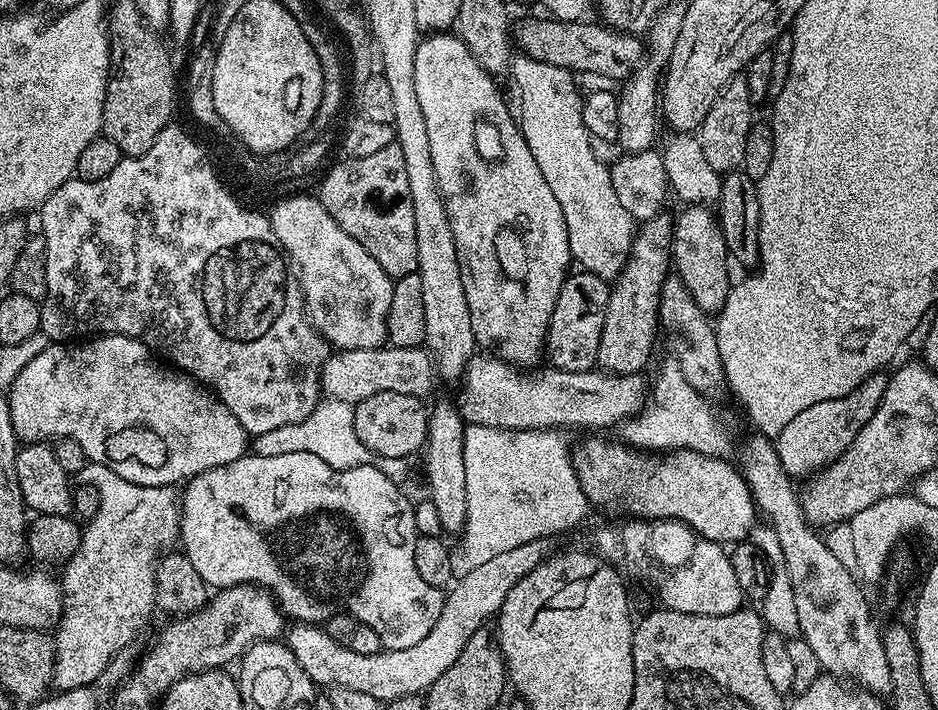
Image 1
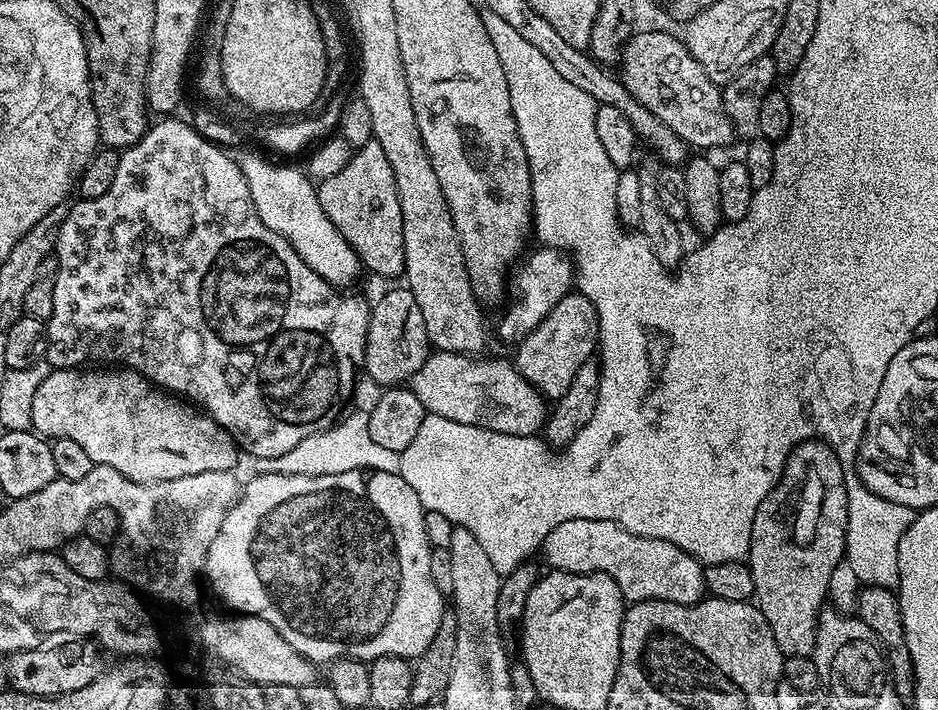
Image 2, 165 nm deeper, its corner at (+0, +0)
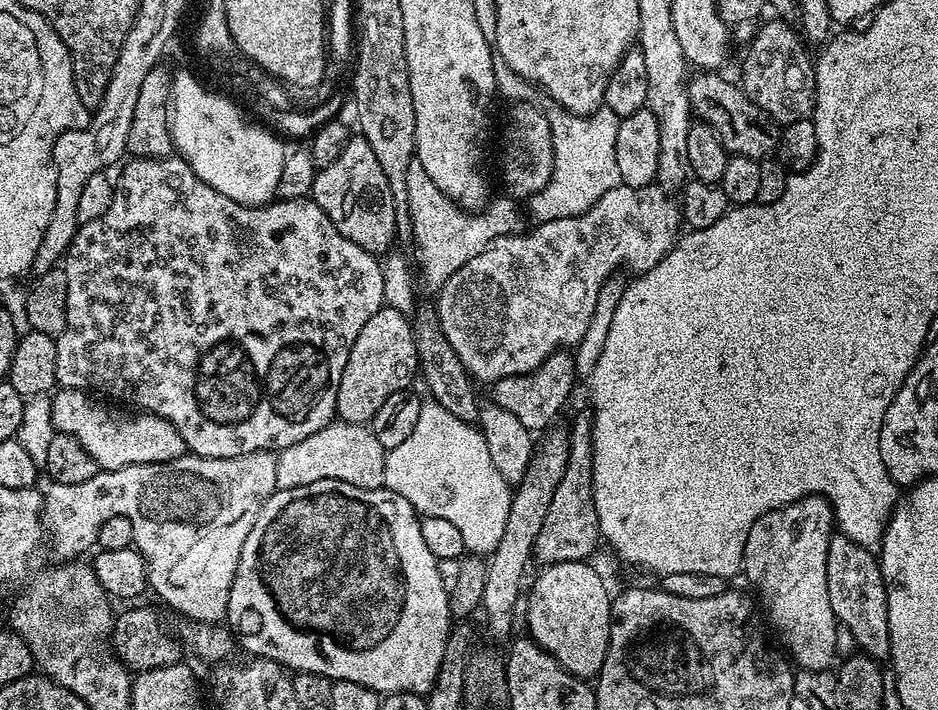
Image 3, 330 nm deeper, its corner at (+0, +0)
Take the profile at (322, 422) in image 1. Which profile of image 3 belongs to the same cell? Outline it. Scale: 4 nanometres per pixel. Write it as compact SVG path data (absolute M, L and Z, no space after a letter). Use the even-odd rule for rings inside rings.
M333 422L322 430L294 442L294 446L279 449L276 456L276 487L293 488L310 486L310 482L323 480L341 480L350 486L363 488L383 488L386 462L386 450L372 433L371 427L363 424L345 424Z

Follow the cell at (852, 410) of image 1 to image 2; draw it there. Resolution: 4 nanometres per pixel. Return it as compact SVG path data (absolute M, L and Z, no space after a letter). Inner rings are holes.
M806 440L798 444L792 451L783 468L779 481L775 484L774 490L770 492L758 504L758 510L754 514L754 522L750 530L750 550L746 557L746 563L750 574L754 578L754 603L760 609L760 613L766 618L770 630L774 634L774 642L778 642L781 652L785 656L811 656L816 645L816 622L820 619L820 613L825 607L824 599L828 596L828 587L832 584L832 575L836 567L843 565L846 560L846 549L848 546L848 488L845 486L845 465L837 458L836 452L830 445L822 440Z

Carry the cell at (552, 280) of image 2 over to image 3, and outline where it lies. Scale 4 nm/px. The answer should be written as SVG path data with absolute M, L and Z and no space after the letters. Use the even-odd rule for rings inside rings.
M619 183L615 188L606 190L606 194L602 194L602 198L598 198L598 202L594 202L594 206L590 206L590 210L586 210L581 216L546 220L537 223L535 225L537 228L533 232L524 230L519 234L494 238L494 242L490 242L477 257L472 258L466 266L462 266L456 273L450 275L444 284L439 285L438 304L436 303L434 309L447 342L455 350L468 375L479 383L482 381L496 384L499 380L506 377L522 376L533 372L548 356L551 356L557 350L563 349L565 346L579 344L582 336L586 334L586 330L591 324L594 308L598 302L598 293L607 280L615 273L612 271L619 264L629 264L630 267L636 268L635 271L637 273L649 272L654 266L658 266L658 262L662 262L664 255L677 242L676 220L678 224L678 208L673 201L671 204L668 200L671 200L669 195L664 193L661 188L656 187L655 183L648 184L644 188L635 188L634 186L626 186Z

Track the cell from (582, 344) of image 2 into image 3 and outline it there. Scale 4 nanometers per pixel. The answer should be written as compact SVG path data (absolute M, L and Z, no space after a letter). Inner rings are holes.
M558 350L543 361L535 369L522 376L506 377L497 382L493 399L506 410L510 410L533 434L540 434L553 423L552 420L564 408L572 387L576 384L578 373L573 353L568 350Z

